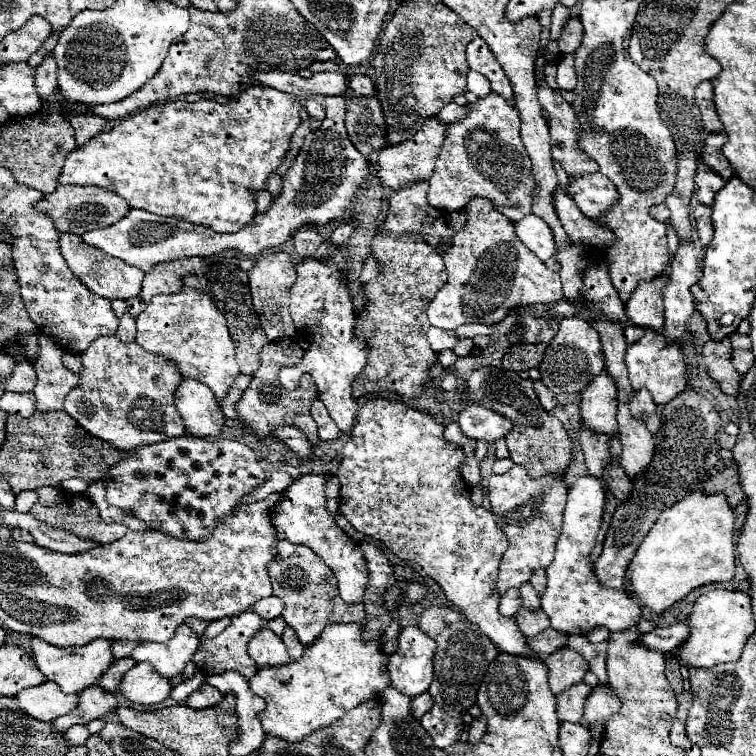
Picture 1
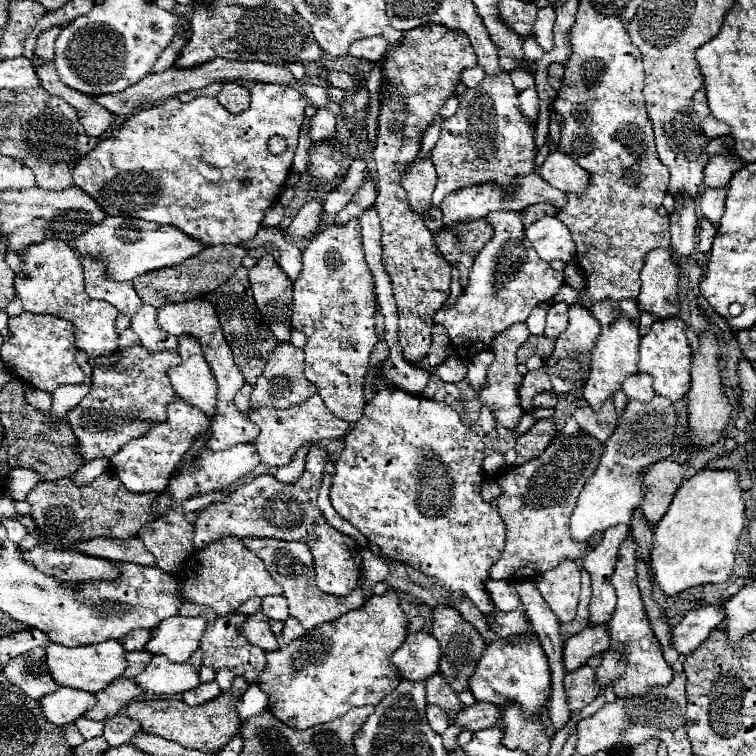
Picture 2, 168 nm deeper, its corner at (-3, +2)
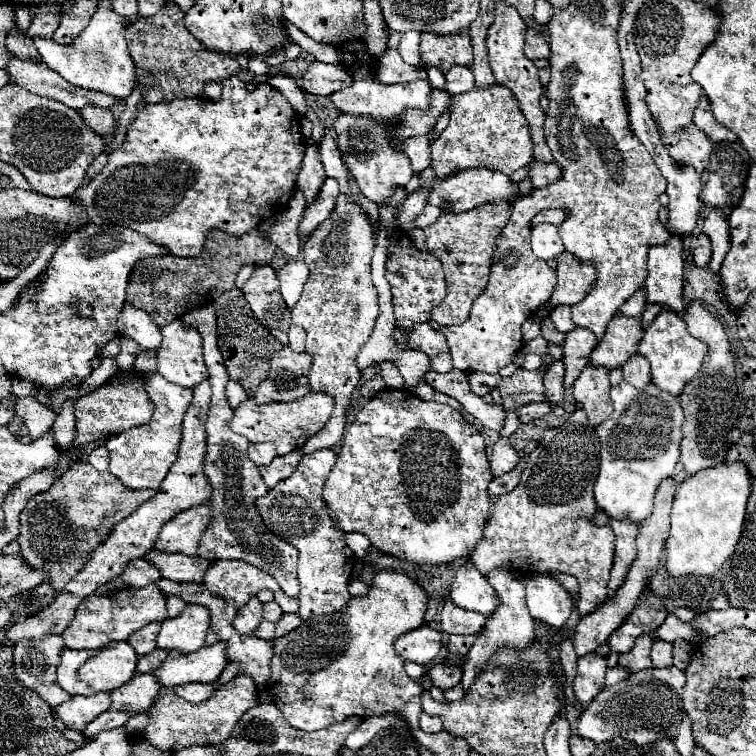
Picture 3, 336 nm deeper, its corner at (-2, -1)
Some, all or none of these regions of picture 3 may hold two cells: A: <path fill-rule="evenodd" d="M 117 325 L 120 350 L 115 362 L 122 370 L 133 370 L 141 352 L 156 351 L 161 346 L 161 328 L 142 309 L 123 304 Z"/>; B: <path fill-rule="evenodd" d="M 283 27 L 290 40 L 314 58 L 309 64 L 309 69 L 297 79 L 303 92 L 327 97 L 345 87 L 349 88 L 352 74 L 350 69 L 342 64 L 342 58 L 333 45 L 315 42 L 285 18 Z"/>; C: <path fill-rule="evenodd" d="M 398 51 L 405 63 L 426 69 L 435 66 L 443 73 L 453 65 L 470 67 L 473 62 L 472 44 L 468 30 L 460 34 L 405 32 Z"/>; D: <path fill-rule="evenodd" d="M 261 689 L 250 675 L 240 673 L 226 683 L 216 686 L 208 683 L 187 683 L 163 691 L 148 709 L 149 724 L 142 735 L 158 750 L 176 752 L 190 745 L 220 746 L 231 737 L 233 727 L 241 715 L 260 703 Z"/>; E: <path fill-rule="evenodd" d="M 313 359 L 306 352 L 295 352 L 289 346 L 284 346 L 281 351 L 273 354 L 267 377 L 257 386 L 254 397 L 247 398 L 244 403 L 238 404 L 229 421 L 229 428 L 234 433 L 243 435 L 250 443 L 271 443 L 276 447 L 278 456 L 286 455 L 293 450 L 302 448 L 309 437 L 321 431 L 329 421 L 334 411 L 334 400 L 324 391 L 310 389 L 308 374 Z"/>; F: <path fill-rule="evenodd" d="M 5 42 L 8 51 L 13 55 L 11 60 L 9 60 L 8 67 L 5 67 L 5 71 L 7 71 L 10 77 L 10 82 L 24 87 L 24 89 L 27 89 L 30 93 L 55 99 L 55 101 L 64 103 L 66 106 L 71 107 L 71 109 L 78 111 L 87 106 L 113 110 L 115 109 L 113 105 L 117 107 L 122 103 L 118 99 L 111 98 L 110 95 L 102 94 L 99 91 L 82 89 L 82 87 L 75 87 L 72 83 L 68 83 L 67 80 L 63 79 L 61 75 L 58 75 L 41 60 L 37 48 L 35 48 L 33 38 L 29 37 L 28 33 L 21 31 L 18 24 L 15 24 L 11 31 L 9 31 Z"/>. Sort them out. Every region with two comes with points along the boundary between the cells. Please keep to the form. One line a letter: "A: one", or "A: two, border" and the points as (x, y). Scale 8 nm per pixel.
A: two, border (119, 336), (131, 338), (142, 351)
B: two, border (314, 60), (328, 63), (338, 62), (341, 64)
C: two, border (422, 34), (419, 37), (420, 65)
D: two, border (216, 686), (212, 693), (202, 702), (190, 702), (170, 689)
E: two, border (311, 390), (296, 399), (288, 401), (261, 404), (251, 398)
F: two, border (13, 56), (27, 58), (40, 60)

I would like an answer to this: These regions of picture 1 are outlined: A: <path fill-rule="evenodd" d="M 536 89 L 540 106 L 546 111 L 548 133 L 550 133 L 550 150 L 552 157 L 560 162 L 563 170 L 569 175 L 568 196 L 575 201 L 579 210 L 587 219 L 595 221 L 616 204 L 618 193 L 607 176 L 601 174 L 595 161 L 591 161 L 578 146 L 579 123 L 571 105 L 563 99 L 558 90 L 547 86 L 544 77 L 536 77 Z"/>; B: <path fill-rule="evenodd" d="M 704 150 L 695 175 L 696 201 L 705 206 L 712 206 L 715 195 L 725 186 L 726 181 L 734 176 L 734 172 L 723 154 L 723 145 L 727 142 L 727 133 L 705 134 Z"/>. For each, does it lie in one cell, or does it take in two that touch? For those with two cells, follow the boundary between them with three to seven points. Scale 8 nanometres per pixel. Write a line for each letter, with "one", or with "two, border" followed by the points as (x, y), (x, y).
A: two, border (597, 172), (583, 173), (569, 175)
B: two, border (701, 159), (713, 171), (725, 181)

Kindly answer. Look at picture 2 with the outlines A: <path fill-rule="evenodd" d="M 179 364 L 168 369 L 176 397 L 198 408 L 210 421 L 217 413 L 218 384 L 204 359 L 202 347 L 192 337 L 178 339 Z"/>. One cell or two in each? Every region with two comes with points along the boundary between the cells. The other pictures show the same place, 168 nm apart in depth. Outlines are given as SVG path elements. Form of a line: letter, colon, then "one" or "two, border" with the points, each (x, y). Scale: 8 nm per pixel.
A: one

